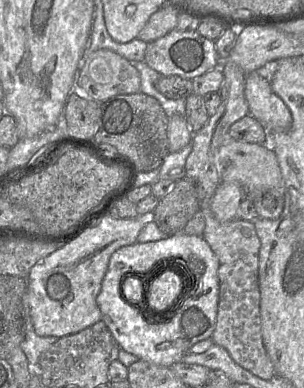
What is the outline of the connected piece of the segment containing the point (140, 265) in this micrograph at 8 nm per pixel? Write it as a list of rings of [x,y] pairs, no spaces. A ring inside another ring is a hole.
[[[178,232],[158,241],[137,242],[121,247],[110,257],[108,269],[102,281],[101,291],[96,299],[102,316],[101,320],[107,325],[120,348],[137,356],[139,359],[150,361],[160,366],[170,367],[177,362],[181,362],[191,346],[199,341],[211,338],[214,333],[219,302],[218,269],[219,259],[217,255],[204,237],[199,235],[188,235],[184,232]],[[168,261],[176,263],[173,266],[162,267],[162,264]],[[157,263],[161,264],[162,269],[175,270],[179,276],[180,264],[185,266],[182,291],[188,292],[188,297],[176,312],[168,314],[166,312],[150,311],[152,309],[148,306],[148,294],[151,284],[157,277],[148,284],[143,296],[143,286],[145,284],[144,273]],[[168,316],[172,316],[171,320],[166,323],[162,322]]]

